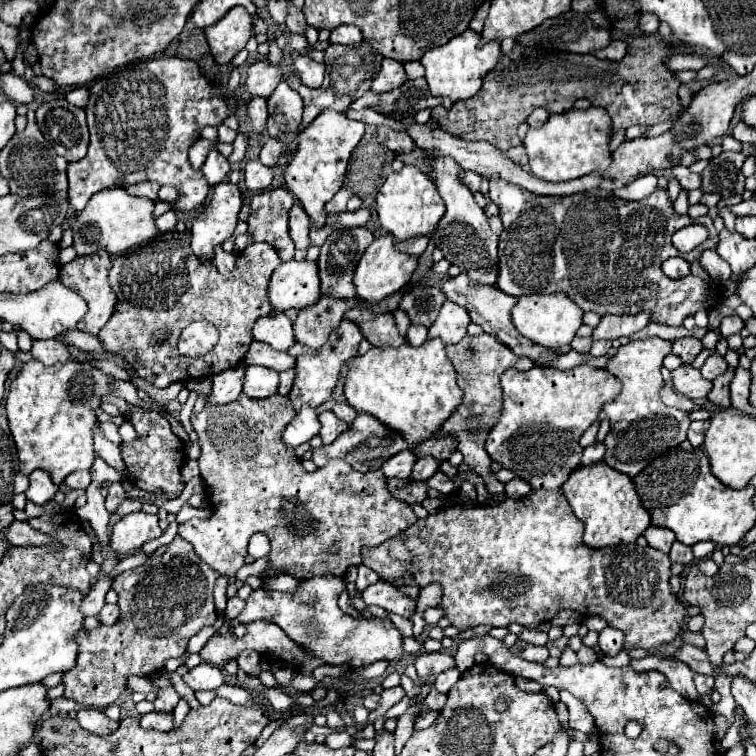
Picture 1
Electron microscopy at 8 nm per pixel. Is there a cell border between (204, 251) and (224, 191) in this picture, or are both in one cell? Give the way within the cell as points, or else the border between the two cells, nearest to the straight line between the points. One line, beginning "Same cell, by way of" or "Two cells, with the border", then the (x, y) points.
Same cell, by way of (209, 221)

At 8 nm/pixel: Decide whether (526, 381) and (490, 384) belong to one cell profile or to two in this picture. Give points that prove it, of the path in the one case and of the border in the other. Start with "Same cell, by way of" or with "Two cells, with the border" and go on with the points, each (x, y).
Two cells, with the border (493, 460), (488, 452), (486, 452), (485, 443), (490, 430), (498, 422), (502, 411), (502, 374), (510, 368), (527, 370), (533, 367), (534, 364)

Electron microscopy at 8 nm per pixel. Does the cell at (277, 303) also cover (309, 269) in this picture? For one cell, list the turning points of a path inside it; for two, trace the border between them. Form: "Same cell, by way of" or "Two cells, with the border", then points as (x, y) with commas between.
Same cell, by way of (289, 282)

